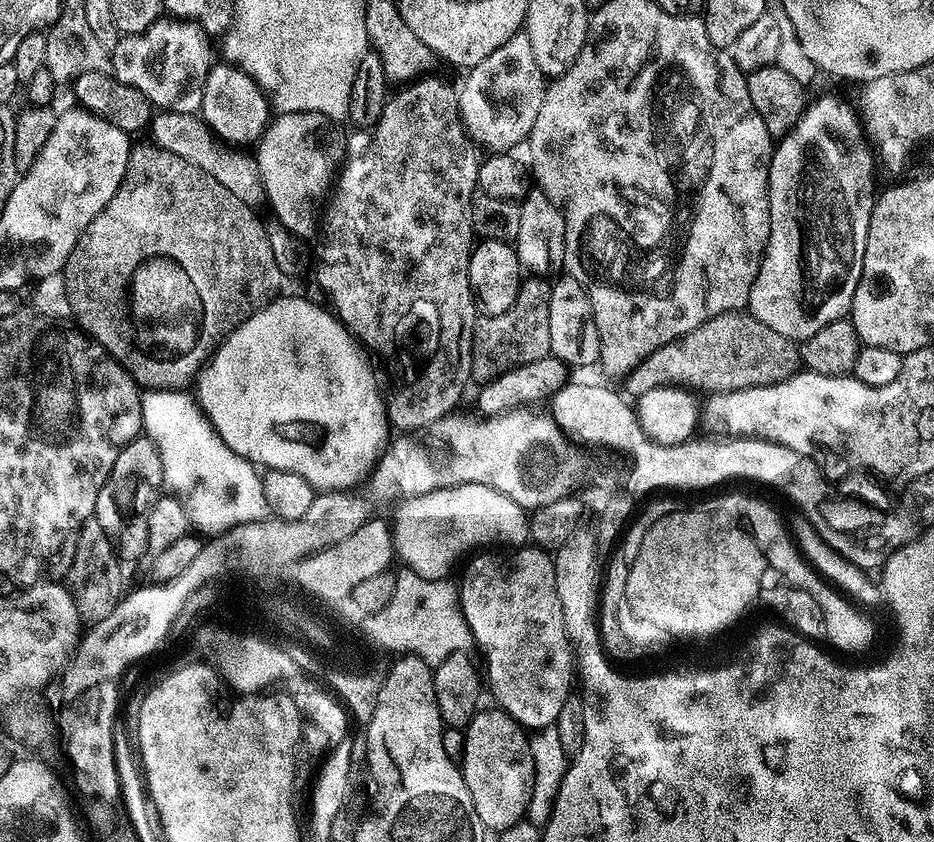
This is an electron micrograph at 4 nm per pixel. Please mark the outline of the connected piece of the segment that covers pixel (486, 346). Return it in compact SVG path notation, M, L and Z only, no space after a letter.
M529 275L521 279L520 289L514 304L502 314L493 316L477 315L474 322L474 334L472 335L472 353L470 354L470 366L472 367L472 380L477 385L489 384L494 378L514 370L518 366L526 366L526 362L538 362L538 358L546 358L550 355L550 290L551 283L539 275Z

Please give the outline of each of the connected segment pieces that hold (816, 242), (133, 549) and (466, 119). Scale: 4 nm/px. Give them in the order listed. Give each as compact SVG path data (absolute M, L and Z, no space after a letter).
M820 96L816 101L809 103L800 114L800 119L788 132L779 137L778 143L772 150L772 161L768 167L768 201L770 202L770 238L764 248L764 257L760 259L760 273L754 278L754 284L750 290L747 311L770 330L782 334L793 342L803 342L810 338L822 326L830 322L847 317L849 315L854 290L860 281L862 274L862 258L866 254L866 234L870 230L870 218L872 208L876 205L878 187L876 188L876 164L872 161L873 149L866 135L865 125L856 117L856 112L840 96Z
M141 434L120 449L102 490L98 490L94 518L98 526L106 530L106 538L110 538L112 549L121 561L136 560L148 552L152 504L160 497L164 487L162 458L158 446L148 435Z
M521 30L514 34L494 54L482 58L478 66L467 69L464 85L459 85L458 106L461 108L461 118L468 134L475 140L490 140L496 146L512 149L514 144L523 145L527 141L530 130L538 118L538 110L542 110L542 98L546 89L546 78L542 70L538 70L538 62L534 62L534 49L530 46L527 31Z

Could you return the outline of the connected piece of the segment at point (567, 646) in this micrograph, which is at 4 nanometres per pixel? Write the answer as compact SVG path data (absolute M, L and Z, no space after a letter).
M520 546L509 556L495 556L492 550L485 551L483 554L476 554L471 557L472 561L468 564L468 569L464 572L464 577L458 580L458 599L460 601L460 613L464 615L464 621L470 634L472 635L473 645L484 655L484 664L482 660L482 668L486 673L486 688L492 691L495 703L510 718L516 720L517 724L524 730L536 728L535 730L545 730L553 727L558 718L558 714L562 714L562 706L566 702L566 698L573 691L572 680L574 684L574 672L572 676L572 648L573 641L568 638L566 630L566 622L562 618L562 601L558 599L558 586L556 585L556 561L545 549L535 546Z

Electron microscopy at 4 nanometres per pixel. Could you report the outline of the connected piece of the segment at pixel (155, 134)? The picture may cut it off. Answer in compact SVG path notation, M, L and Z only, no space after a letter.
M157 111L151 119L151 132L151 143L157 144L162 150L170 150L170 154L178 154L178 158L186 158L186 162L190 162L190 166L198 166L198 170L210 174L210 178L214 178L214 182L222 182L222 186L226 186L226 190L230 190L230 194L234 194L234 198L238 198L243 204L257 206L256 204L265 203L264 187L260 181L260 171L256 169L255 159L251 155L246 156L242 153L245 151L221 142L216 133L209 128L208 123L199 115Z

